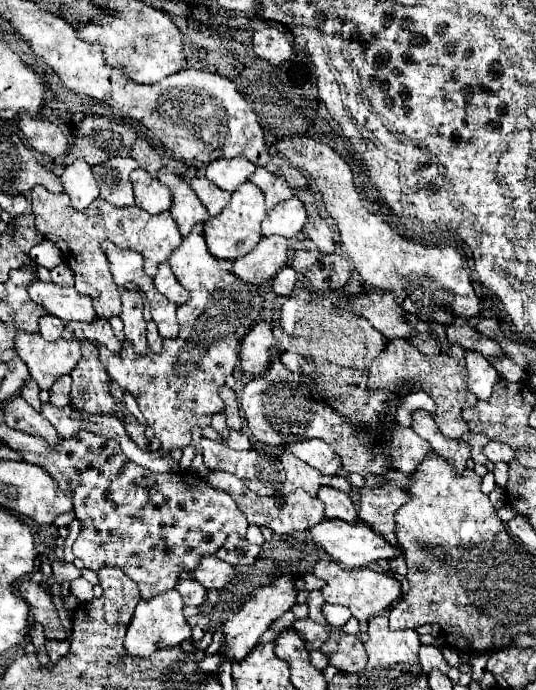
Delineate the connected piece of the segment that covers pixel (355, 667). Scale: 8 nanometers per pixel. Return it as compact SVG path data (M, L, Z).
M339 630L339 648L329 656L329 664L335 666L341 672L361 672L365 666L365 648L363 642L359 640L359 636L347 634L343 630Z

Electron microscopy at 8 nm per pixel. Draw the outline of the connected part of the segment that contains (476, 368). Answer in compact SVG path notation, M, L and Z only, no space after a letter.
M465 352L465 368L467 368L467 386L469 390L477 396L477 398L489 398L493 384L499 380L497 370L493 368L493 364L479 352Z

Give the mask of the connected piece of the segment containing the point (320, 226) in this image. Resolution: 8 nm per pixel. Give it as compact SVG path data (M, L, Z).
M309 220L307 226L305 226L305 230L303 230L303 234L307 238L311 238L321 252L335 252L337 250L335 232L327 226L325 220L317 220L317 222Z

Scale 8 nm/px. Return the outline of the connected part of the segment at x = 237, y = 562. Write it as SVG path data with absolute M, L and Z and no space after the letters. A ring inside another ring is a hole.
M229 534L225 544L215 554L217 554L217 558L221 558L223 562L227 562L231 566L245 566L245 564L251 564L255 560L259 550L261 550L259 546L249 544L239 534Z

